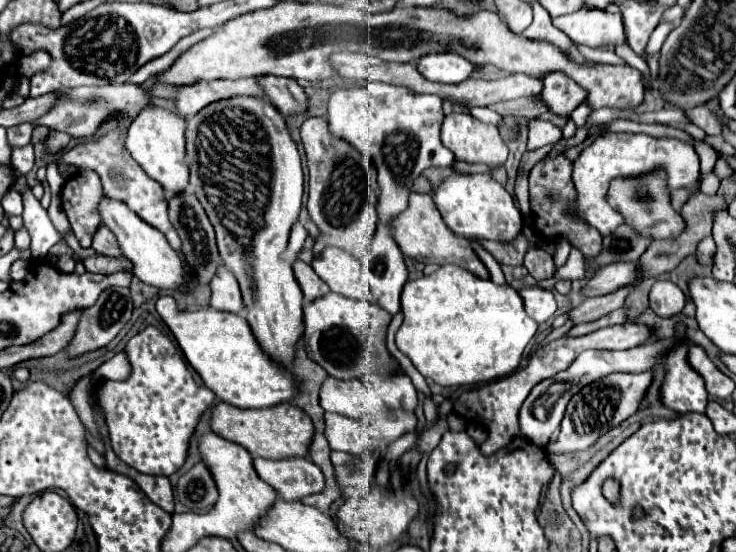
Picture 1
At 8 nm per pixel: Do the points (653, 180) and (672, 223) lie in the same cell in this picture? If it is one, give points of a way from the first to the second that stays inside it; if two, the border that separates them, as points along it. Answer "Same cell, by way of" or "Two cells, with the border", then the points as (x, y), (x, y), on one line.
Same cell, by way of (663, 202)

